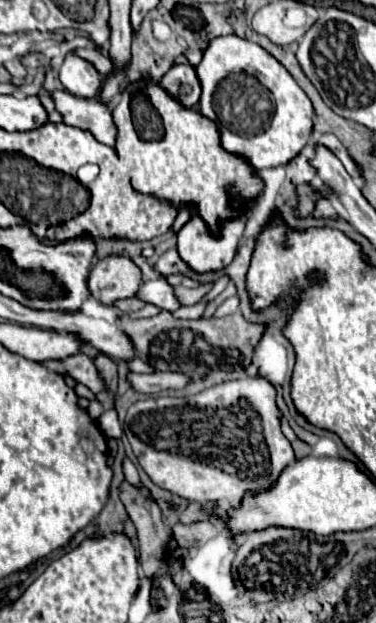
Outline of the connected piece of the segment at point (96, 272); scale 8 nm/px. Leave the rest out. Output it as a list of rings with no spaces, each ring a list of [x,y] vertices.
[[[128,257],[100,259],[88,279],[88,289],[102,305],[112,307],[114,301],[134,297],[140,287],[140,269]]]

